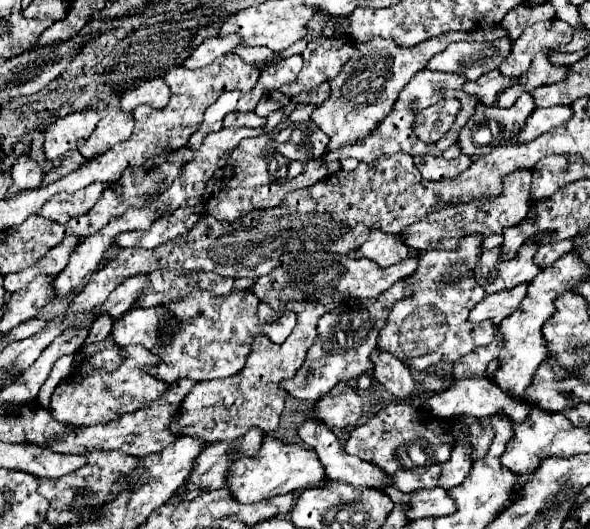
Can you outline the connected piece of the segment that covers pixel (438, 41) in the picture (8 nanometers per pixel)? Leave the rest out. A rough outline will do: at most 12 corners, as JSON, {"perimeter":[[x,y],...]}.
{"perimeter":[[445,32],[417,46],[355,44],[311,120],[329,150],[363,140],[407,82],[451,42],[509,36]]}

